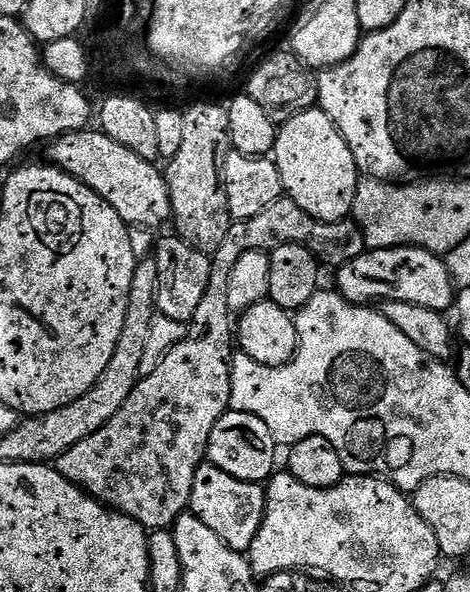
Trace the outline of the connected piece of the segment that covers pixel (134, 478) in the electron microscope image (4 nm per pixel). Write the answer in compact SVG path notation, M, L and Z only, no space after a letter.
M226 251L224 253L225 261L222 264L214 263L209 273L209 285L207 286L207 294L203 298L203 302L199 302L199 310L193 315L191 321L191 331L184 337L164 357L163 364L165 369L161 372L157 384L153 384L150 388L137 387L131 394L131 398L123 406L123 410L119 410L119 414L111 423L103 430L99 430L90 440L84 440L79 446L73 448L67 454L63 454L61 459L56 461L55 468L58 468L60 475L68 480L70 484L74 484L76 488L80 488L87 496L92 496L98 504L112 510L114 513L120 514L127 520L133 521L134 524L141 525L146 530L169 530L177 523L181 516L186 515L189 508L189 499L191 498L191 490L195 486L195 476L197 471L203 467L207 460L209 450L209 439L215 430L217 424L222 423L226 419L225 411L228 413L231 408L231 390L233 389L233 358L235 355L235 320L232 320L229 299L227 298L227 290L229 289L229 275L233 270L233 265L237 263L238 253Z

